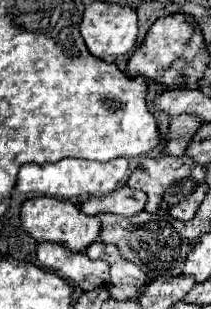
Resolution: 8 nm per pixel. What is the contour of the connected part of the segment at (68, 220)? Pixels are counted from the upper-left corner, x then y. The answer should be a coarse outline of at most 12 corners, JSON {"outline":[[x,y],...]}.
{"outline":[[51,197],[23,203],[33,239],[85,251],[99,237],[99,217]]}

